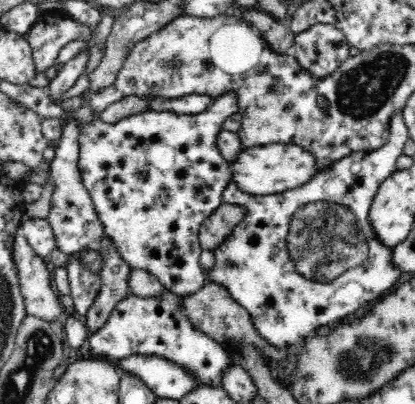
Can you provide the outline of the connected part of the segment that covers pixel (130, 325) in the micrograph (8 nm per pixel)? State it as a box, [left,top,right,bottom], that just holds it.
[89,290,232,387]

